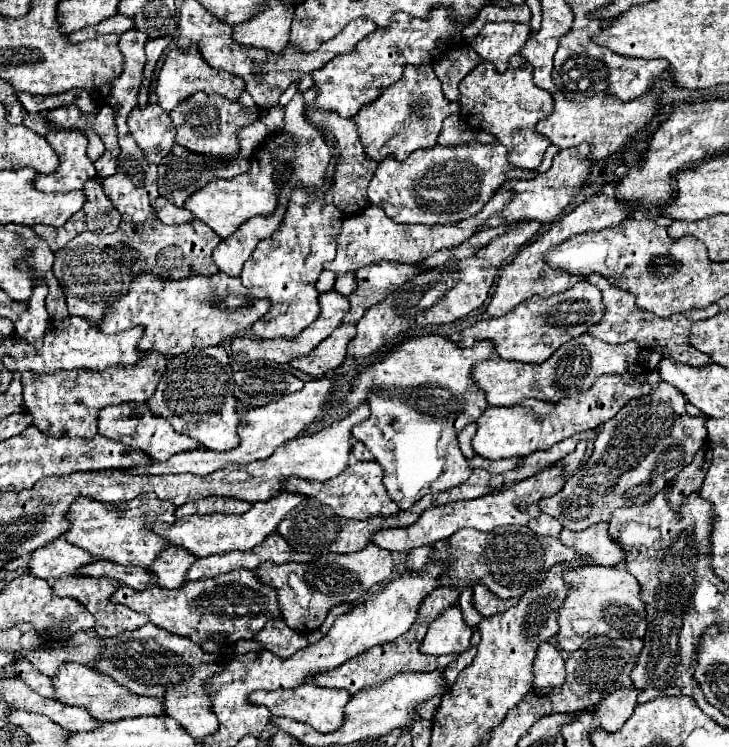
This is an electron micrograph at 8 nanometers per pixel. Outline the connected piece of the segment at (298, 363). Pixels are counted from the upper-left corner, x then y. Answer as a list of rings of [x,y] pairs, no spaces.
[[[342,324],[324,342],[320,342],[318,348],[314,348],[306,356],[294,358],[290,364],[310,376],[324,376],[344,362],[346,344],[352,338],[352,334],[356,334],[354,324]]]

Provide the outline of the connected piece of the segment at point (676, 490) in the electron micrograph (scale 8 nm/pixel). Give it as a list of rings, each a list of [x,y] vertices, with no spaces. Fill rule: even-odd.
[[[704,446],[692,460],[692,464],[688,464],[668,486],[668,500],[670,504],[678,510],[682,500],[692,494],[694,490],[698,490],[702,486],[702,480],[710,468],[712,462],[712,450],[708,446]]]

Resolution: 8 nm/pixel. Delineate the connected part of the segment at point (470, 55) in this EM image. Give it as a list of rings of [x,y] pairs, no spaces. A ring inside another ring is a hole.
[[[458,48],[452,50],[450,54],[442,56],[436,64],[434,64],[434,72],[442,82],[442,92],[446,96],[446,100],[458,102],[460,98],[460,90],[458,84],[460,80],[482,62],[482,58],[472,50],[472,48]]]

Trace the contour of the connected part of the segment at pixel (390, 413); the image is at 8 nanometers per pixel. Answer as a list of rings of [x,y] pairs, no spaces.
[[[422,336],[402,342],[390,350],[382,362],[370,366],[354,380],[352,390],[344,400],[346,410],[352,412],[360,402],[368,402],[370,418],[356,424],[352,434],[374,454],[374,460],[382,466],[384,486],[400,510],[410,508],[426,494],[446,492],[470,478],[472,468],[468,466],[464,454],[458,450],[456,436],[464,426],[478,422],[482,412],[488,408],[486,392],[472,380],[472,368],[476,362],[492,358],[494,354],[496,348],[492,340],[476,342],[472,348],[460,348],[456,342],[442,336]]]

